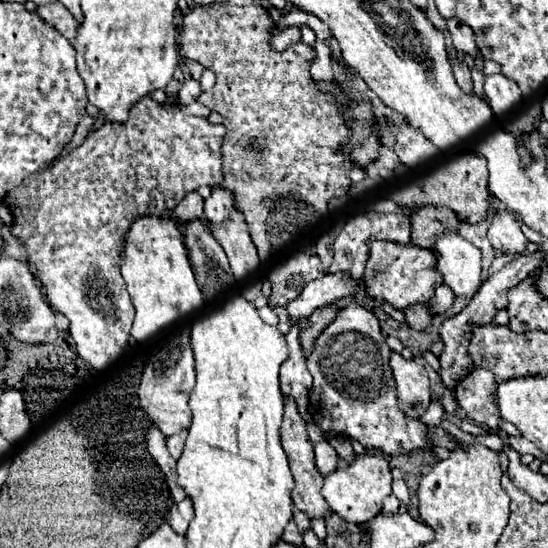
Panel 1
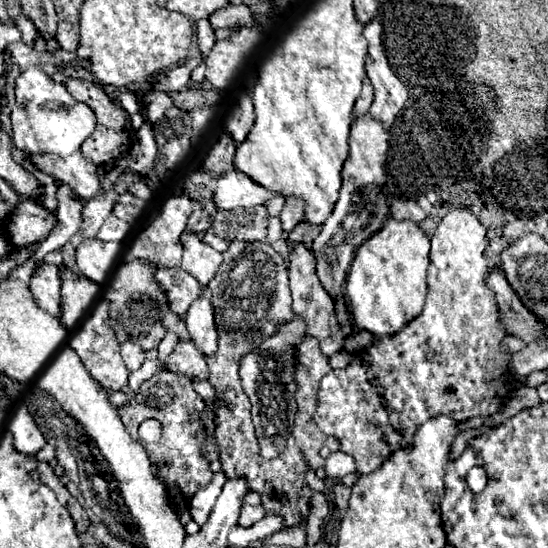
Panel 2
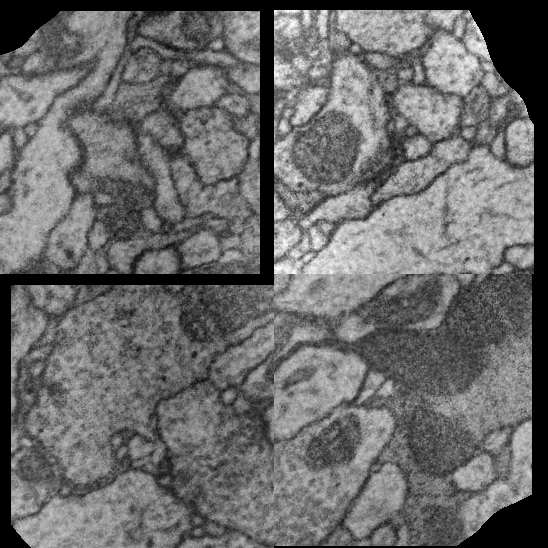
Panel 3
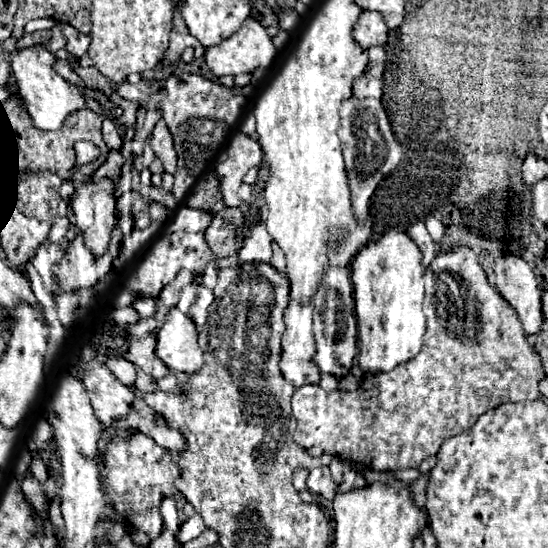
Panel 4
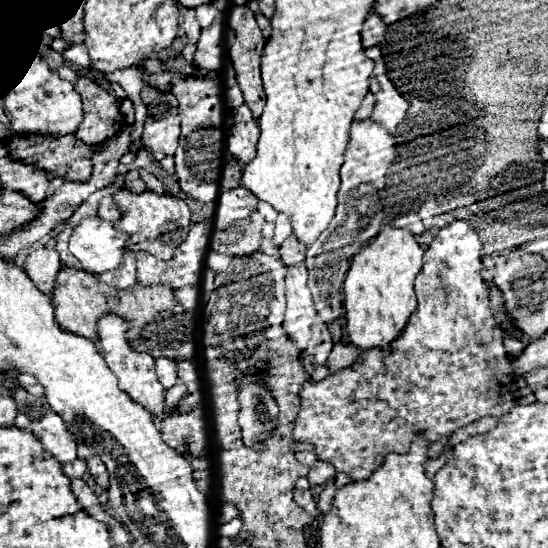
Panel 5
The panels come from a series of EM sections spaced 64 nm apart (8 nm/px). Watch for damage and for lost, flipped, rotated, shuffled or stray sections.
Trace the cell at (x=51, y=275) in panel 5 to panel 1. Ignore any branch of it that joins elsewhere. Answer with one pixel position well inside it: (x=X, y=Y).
(x=503, y=233)

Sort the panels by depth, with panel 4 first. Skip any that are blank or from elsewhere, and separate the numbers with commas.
4, 3, 1, 5, 2

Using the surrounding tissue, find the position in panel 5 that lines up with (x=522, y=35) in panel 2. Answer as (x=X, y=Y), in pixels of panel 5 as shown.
(x=523, y=42)

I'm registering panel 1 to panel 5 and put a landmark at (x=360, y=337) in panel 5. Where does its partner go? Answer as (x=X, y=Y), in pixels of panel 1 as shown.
(x=170, y=239)

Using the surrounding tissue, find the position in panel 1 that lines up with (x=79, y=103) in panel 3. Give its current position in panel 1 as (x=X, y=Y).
(x=498, y=161)

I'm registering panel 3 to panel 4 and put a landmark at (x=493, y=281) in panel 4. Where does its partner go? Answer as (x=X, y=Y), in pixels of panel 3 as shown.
(x=370, y=469)

